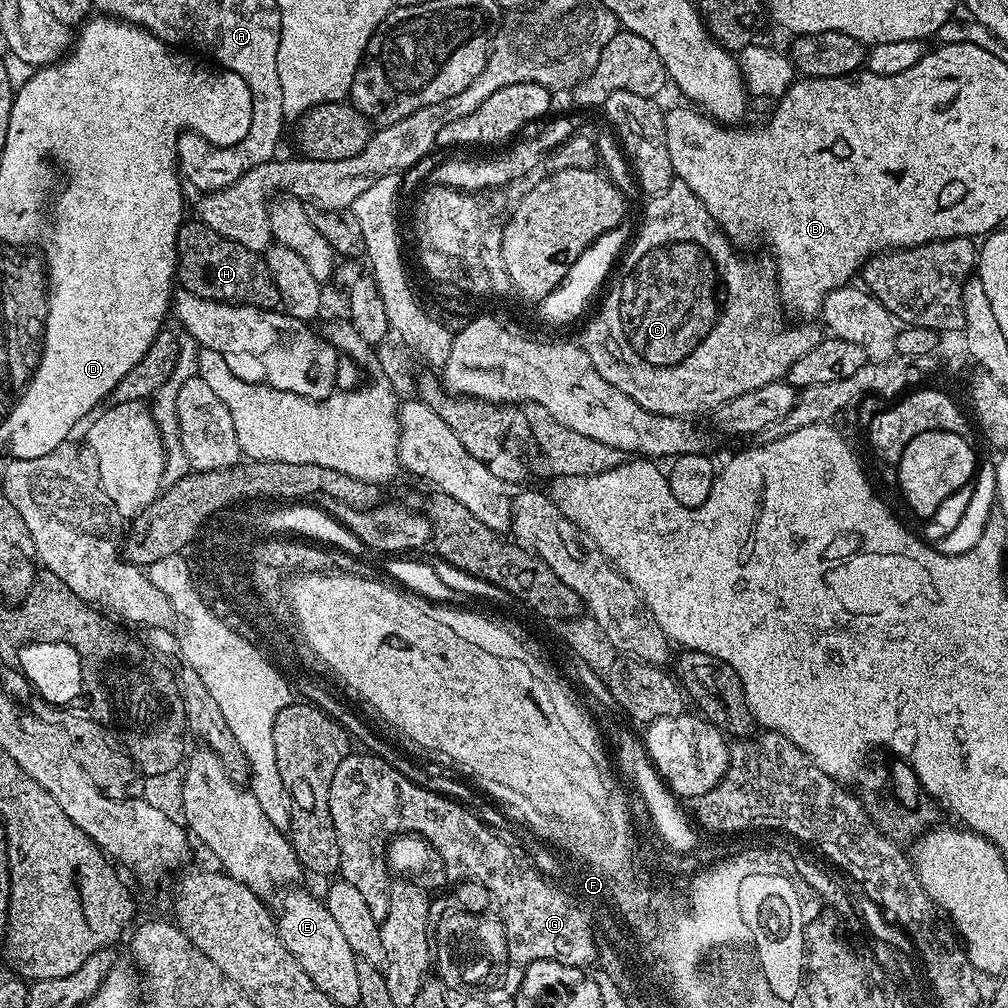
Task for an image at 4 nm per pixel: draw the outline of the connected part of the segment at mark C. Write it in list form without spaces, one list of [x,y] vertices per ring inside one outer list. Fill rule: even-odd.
[[[673,179],[669,188],[647,203],[644,221],[640,228],[638,224],[634,239],[619,261],[616,285],[607,289],[608,297],[599,301],[600,309],[591,313],[592,321],[584,328],[582,347],[594,370],[610,386],[634,398],[638,406],[663,416],[687,417],[692,414],[688,412],[703,408],[715,410],[730,398],[738,398],[738,394],[781,383],[790,366],[806,350],[818,346],[821,329],[812,322],[800,322],[795,328],[780,321],[780,290],[769,269],[767,272],[762,265],[736,253],[739,251],[728,235],[716,225],[686,182]]]

